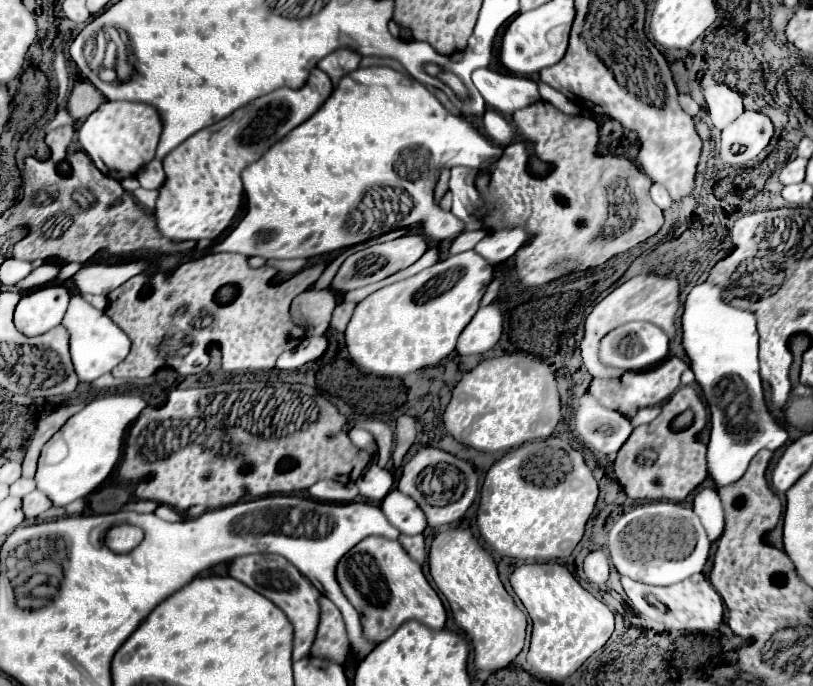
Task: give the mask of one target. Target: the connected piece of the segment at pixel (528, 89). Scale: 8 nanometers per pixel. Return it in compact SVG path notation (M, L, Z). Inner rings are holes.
M478 68L472 74L472 82L482 94L486 104L496 104L498 110L518 110L534 100L540 100L536 82L524 76L500 74L490 68Z

